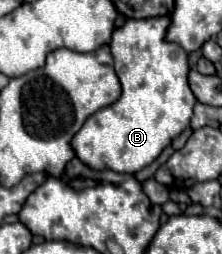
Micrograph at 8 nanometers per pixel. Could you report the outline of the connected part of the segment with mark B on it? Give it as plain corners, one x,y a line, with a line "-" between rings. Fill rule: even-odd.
157,16
157,18
127,18
123,26
119,26
113,32
111,40
111,54
115,60
115,72
119,76
119,82
123,86
123,92
119,100
107,108
97,110
91,114
81,130
73,136
71,148
75,150
75,156
93,170
115,170
115,172
127,172
135,174
147,164
151,164
163,148
167,148
187,126
193,114
195,96
191,94
189,82
187,82
187,52
179,44
165,42
165,30
169,26
169,16

